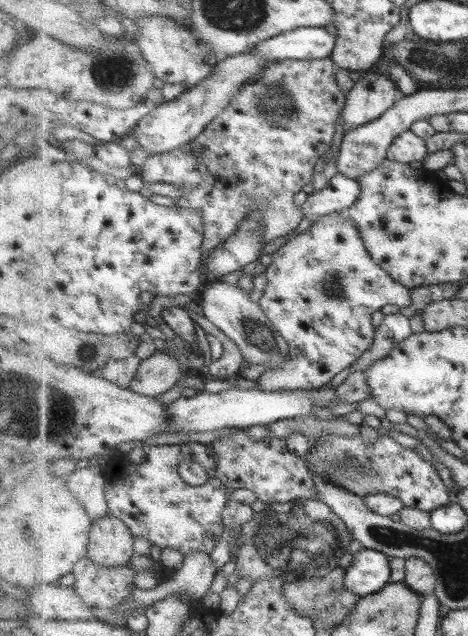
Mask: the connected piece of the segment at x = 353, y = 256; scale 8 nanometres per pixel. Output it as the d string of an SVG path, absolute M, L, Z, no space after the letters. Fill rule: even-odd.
M343 211L325 215L305 232L291 238L273 254L272 265L266 276L269 285L260 300L263 308L291 345L291 358L275 370L267 370L258 380L258 388L263 391L316 390L327 386L343 370L353 366L367 350L375 344L378 328L373 324L373 314L383 310L387 304L399 307L413 305L411 289L394 280L381 267L365 244L357 221Z

